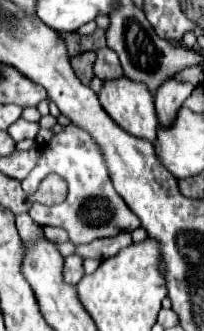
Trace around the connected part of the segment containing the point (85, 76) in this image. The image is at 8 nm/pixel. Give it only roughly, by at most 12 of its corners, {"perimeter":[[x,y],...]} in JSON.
{"perimeter":[[95,53],[71,57],[73,71],[85,85],[93,77]]}

